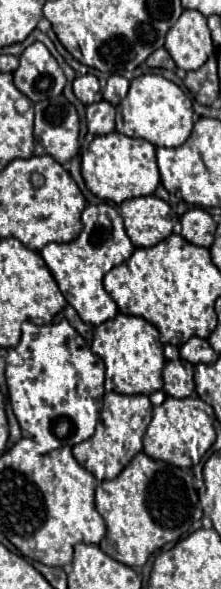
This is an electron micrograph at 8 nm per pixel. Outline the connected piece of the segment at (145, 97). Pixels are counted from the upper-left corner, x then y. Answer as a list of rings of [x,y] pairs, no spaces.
[[[143,74],[129,86],[129,94],[117,106],[117,132],[129,138],[143,138],[153,146],[181,146],[193,128],[193,104],[185,92],[159,74]]]

